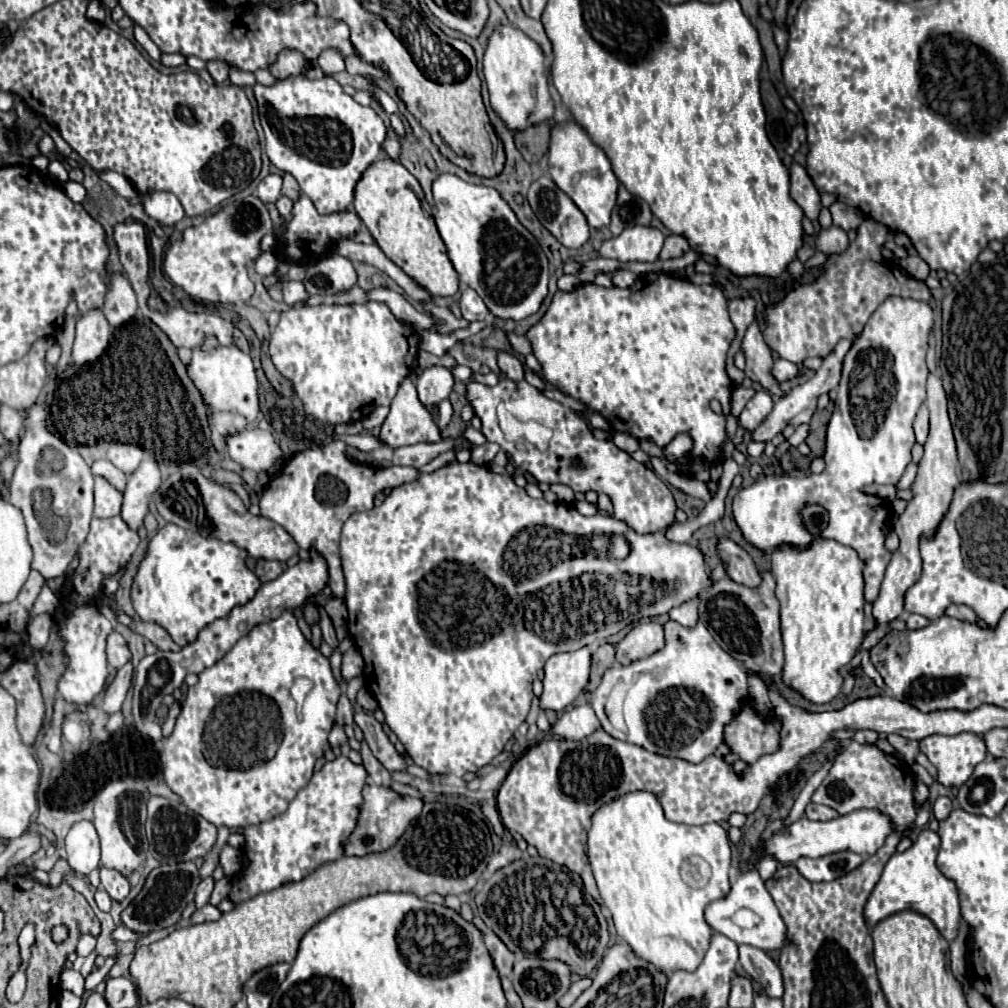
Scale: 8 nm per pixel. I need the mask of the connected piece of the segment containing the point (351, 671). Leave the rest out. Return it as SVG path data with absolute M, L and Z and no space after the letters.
M351 647L345 655L343 655L343 665L341 665L341 677L343 681L351 681L353 677L363 673L363 657L359 655L357 647Z

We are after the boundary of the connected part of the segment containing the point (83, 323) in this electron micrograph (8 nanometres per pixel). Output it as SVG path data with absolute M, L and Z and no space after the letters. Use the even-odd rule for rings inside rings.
M91 309L77 319L77 337L73 345L73 363L93 363L105 349L111 337L111 325L101 309Z

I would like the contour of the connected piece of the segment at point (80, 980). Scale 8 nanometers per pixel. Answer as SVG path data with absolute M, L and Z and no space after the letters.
M63 969L61 973L61 989L67 989L75 993L77 997L83 997L85 993L85 977L73 969Z

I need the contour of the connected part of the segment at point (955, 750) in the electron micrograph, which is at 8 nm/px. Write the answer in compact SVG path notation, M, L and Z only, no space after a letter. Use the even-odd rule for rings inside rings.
M961 733L961 735L953 735L953 737L945 737L945 735L925 737L921 741L921 753L925 753L927 759L937 767L939 775L936 780L945 787L961 787L971 777L975 765L987 757L983 739L981 739L981 735L975 735L975 733Z

